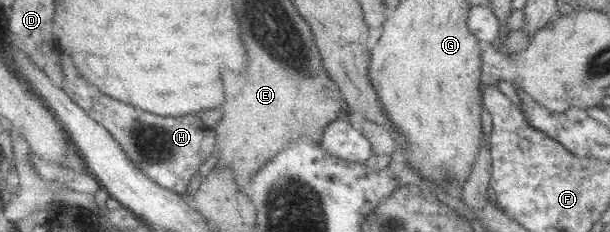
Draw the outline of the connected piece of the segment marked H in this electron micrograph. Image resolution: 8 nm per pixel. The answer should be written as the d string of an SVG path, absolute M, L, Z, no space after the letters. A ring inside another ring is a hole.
M61 52L64 72L63 89L70 93L79 105L83 106L101 125L107 126L118 138L119 143L130 154L131 159L145 171L145 174L157 181L162 187L174 190L181 195L187 194L191 181L200 173L201 167L215 155L217 132L207 125L201 117L161 117L135 105L115 99L105 93L88 77L81 73L79 66L69 52Z

